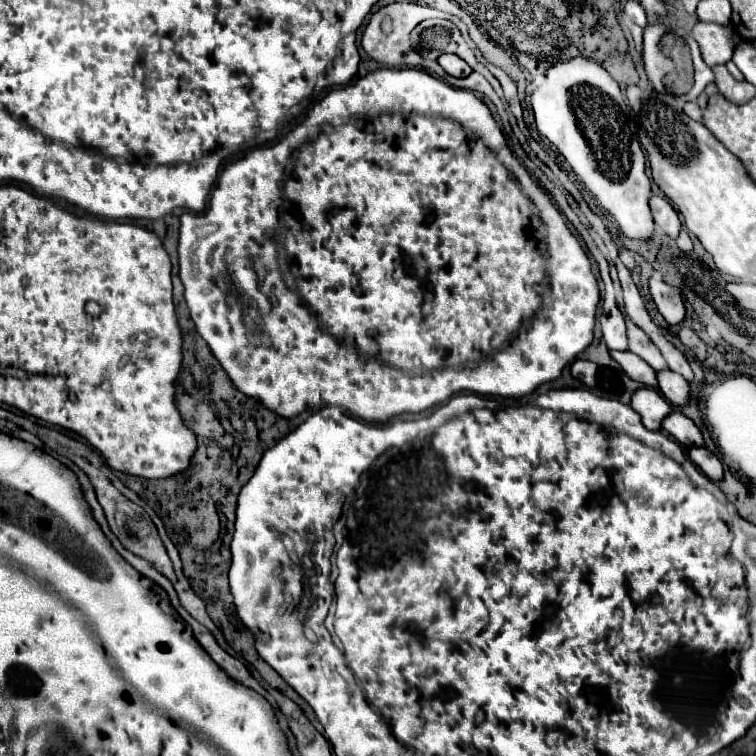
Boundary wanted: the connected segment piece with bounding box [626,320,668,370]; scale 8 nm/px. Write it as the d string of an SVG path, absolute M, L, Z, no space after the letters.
M628 320L628 342L630 342L630 352L638 354L642 360L646 360L654 370L668 370L668 364L664 362L660 350L652 344L652 340L634 324Z

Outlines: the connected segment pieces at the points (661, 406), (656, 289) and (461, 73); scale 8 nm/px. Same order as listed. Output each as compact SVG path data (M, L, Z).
M640 388L632 396L630 406L642 416L642 422L648 430L660 430L662 420L672 412L672 406L652 388Z
M660 276L650 278L650 294L668 326L676 326L684 320L684 302L680 292L668 286L664 280L660 280Z
M442 54L438 58L438 64L450 74L450 76L456 76L456 78L464 78L472 72L472 68L456 54Z

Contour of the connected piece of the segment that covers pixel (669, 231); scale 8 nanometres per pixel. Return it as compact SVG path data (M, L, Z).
M652 196L650 198L650 210L652 210L654 224L666 236L676 238L678 232L680 232L680 220L678 220L678 212L672 208L672 204L662 196Z

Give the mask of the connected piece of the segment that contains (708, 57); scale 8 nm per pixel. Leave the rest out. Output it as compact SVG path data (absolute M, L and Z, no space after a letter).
M698 22L692 30L692 38L698 42L702 58L708 66L726 64L732 58L734 30L730 26L710 24L710 22Z

